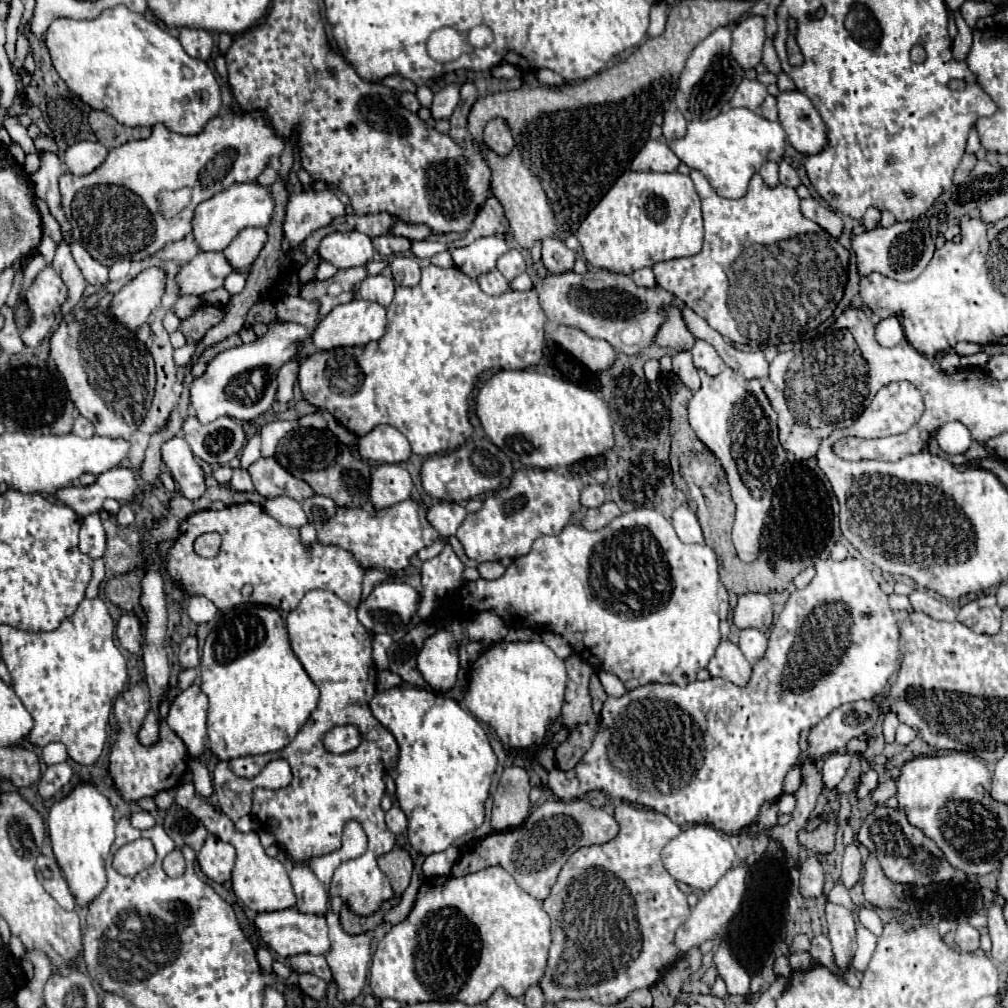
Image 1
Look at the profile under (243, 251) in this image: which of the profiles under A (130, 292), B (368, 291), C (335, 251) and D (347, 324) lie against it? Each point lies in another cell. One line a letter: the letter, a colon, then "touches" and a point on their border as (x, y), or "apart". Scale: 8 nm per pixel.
A: apart
B: apart
C: apart
D: apart

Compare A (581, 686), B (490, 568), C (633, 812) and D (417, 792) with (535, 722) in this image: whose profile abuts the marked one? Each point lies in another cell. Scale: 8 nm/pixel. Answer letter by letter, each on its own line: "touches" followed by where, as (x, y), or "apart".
A: touches (565, 689)
B: apart
C: apart
D: touches (470, 712)

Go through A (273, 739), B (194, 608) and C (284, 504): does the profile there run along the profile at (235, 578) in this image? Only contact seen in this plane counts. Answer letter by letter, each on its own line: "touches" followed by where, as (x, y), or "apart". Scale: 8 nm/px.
A: touches (266, 605)
B: touches (206, 598)
C: touches (278, 520)

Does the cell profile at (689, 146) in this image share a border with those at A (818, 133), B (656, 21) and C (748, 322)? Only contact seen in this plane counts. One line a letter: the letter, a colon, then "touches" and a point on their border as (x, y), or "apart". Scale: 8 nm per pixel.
A: touches (783, 130)
B: apart
C: touches (717, 192)

